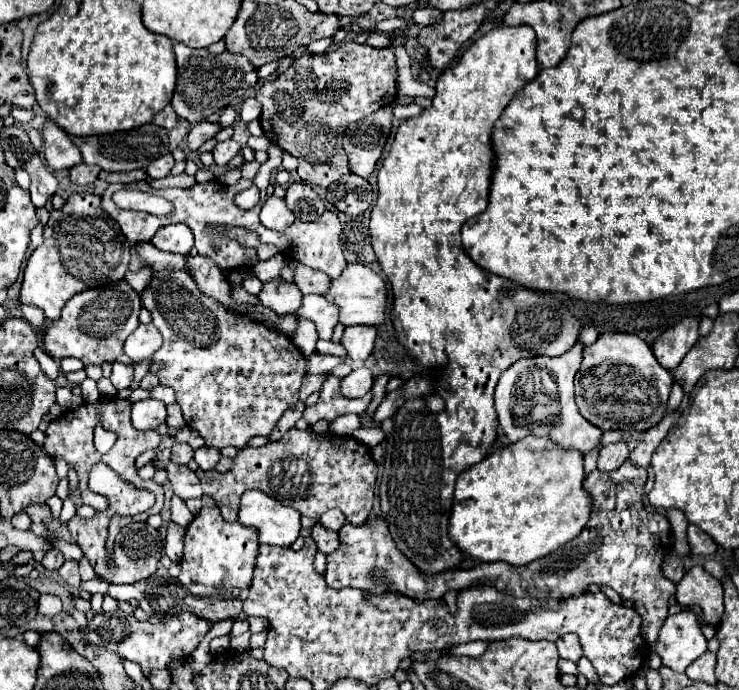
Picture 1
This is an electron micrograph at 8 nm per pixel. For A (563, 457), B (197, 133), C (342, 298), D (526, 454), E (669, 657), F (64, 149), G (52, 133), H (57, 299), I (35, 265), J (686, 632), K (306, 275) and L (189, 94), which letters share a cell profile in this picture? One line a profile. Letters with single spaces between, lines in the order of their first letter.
A D
B
C
E J
F G
H I
K
L

